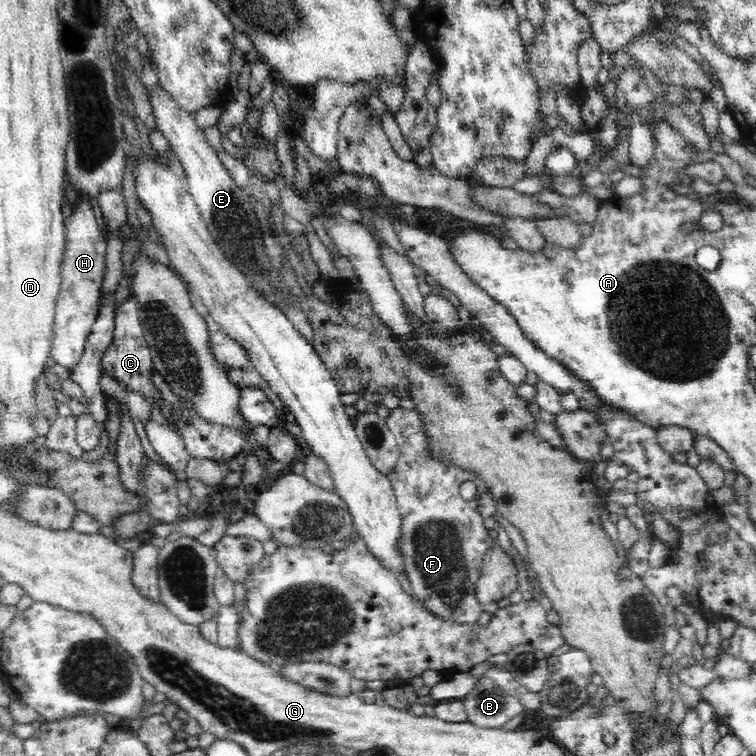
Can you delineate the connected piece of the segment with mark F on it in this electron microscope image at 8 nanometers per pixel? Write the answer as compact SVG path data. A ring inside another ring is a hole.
M398 406L391 410L390 416L385 419L387 426L395 434L399 446L399 457L394 470L387 475L391 480L395 498L402 517L399 542L395 545L396 551L402 555L403 571L407 574L411 587L419 602L435 618L449 620L451 624L476 626L483 605L476 597L477 580L481 578L481 570L485 565L485 555L488 548L494 544L494 538L484 527L484 517L478 513L480 497L487 491L486 485L480 478L462 472L453 466L443 466L438 459L431 458L425 446L425 431L419 412L406 410ZM466 480L473 480L477 486L476 495L472 500L464 500L460 495L460 486Z

